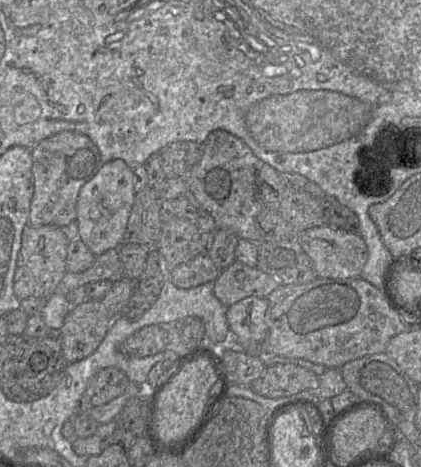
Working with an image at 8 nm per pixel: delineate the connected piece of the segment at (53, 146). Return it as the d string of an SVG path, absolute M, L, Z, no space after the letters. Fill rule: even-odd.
M62 131L42 140L30 150L34 192L30 203L28 225L65 227L76 220L77 199L81 187L104 164L99 149L84 134Z

